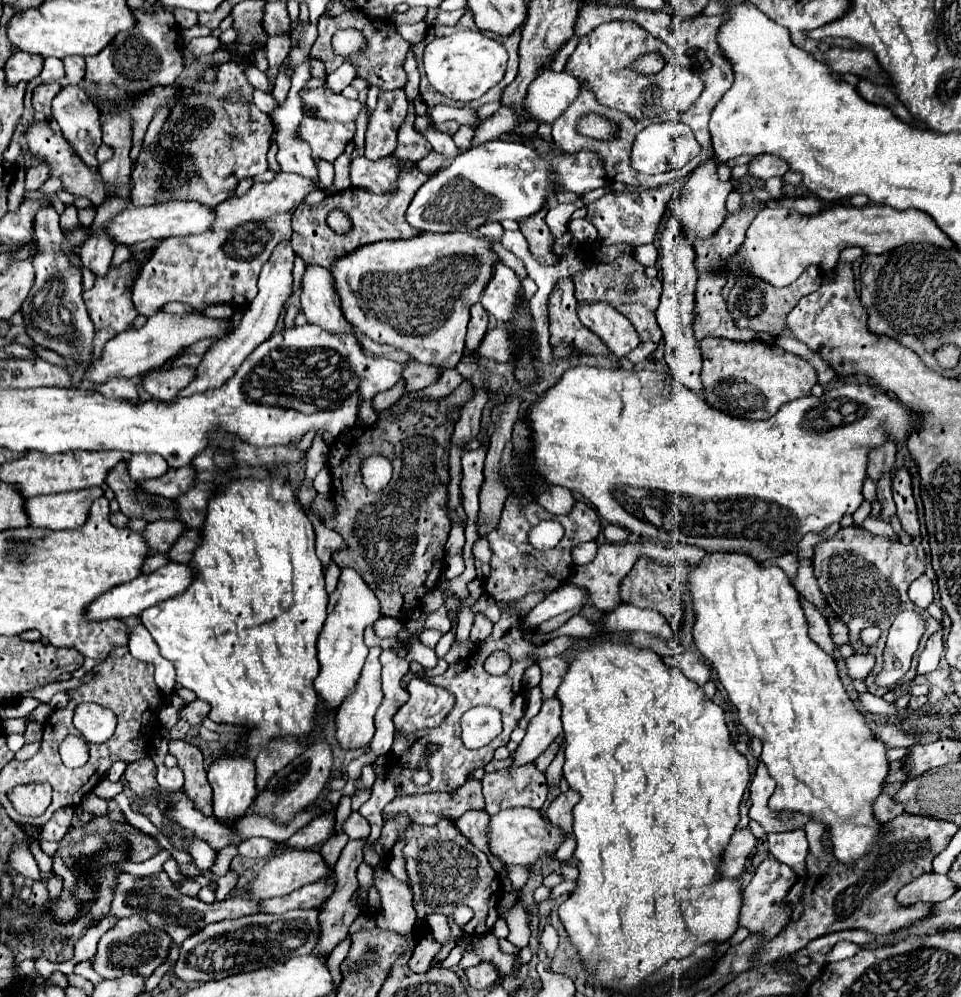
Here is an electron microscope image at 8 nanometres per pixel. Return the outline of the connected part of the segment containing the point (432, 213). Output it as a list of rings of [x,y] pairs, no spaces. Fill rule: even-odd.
[[[486,142],[476,148],[470,148],[458,154],[450,166],[442,168],[436,176],[432,176],[415,194],[408,210],[406,220],[414,228],[424,232],[470,232],[488,222],[502,222],[502,220],[516,220],[522,222],[534,214],[538,214],[550,198],[556,198],[560,192],[576,192],[586,194],[594,188],[600,188],[608,182],[604,160],[594,150],[578,150],[578,152],[556,152],[556,150],[534,150],[522,142]]]

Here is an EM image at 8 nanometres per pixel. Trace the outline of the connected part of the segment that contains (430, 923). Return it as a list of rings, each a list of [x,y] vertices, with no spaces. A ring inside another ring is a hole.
[[[432,912],[426,918],[426,926],[430,928],[432,936],[440,942],[440,944],[448,944],[450,942],[450,926],[448,926],[448,916]]]

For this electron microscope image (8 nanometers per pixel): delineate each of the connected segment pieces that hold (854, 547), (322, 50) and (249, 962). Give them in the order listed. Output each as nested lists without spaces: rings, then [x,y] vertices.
[[[840,528],[834,538],[816,546],[816,554],[812,560],[814,576],[832,612],[848,626],[852,648],[858,646],[858,632],[862,628],[878,626],[882,630],[882,640],[870,652],[872,656],[876,656],[876,666],[864,680],[868,692],[872,692],[874,696],[882,696],[888,692],[888,688],[878,688],[874,684],[874,676],[882,666],[888,628],[894,622],[896,614],[900,610],[916,608],[908,598],[908,588],[918,576],[924,575],[925,560],[926,554],[921,545],[894,544],[888,538],[874,536],[864,528]]]
[[[346,10],[344,14],[340,16],[320,16],[318,18],[318,38],[312,46],[312,56],[318,56],[326,62],[326,72],[332,74],[340,64],[344,64],[346,60],[336,56],[332,52],[332,46],[330,46],[330,38],[332,34],[338,30],[338,28],[358,28],[366,34],[368,38],[368,50],[372,52],[364,52],[364,54],[358,54],[356,58],[348,60],[356,66],[356,76],[358,78],[364,78],[368,80],[370,86],[376,86],[380,92],[388,92],[388,90],[396,90],[396,88],[404,88],[406,86],[406,72],[404,72],[404,58],[406,58],[406,52],[410,50],[410,42],[404,40],[398,30],[394,28],[394,22],[388,20],[388,18],[370,18],[368,14],[364,14],[362,10]]]
[[[290,910],[284,914],[250,914],[234,920],[212,922],[198,934],[186,938],[180,950],[180,958],[174,966],[174,976],[190,980],[218,980],[224,976],[252,972],[258,968],[284,962],[288,956],[302,956],[314,950],[320,940],[320,910]]]

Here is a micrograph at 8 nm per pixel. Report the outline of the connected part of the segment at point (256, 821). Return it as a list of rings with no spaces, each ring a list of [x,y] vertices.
[[[312,808],[312,810],[304,810],[300,812],[288,826],[278,826],[274,824],[272,818],[266,818],[266,816],[258,816],[258,814],[246,814],[242,818],[242,822],[238,822],[238,836],[242,836],[242,842],[246,838],[252,838],[252,836],[266,836],[270,840],[276,840],[276,842],[284,842],[288,840],[296,830],[300,830],[302,826],[306,826],[314,816],[318,814],[318,808]]]

